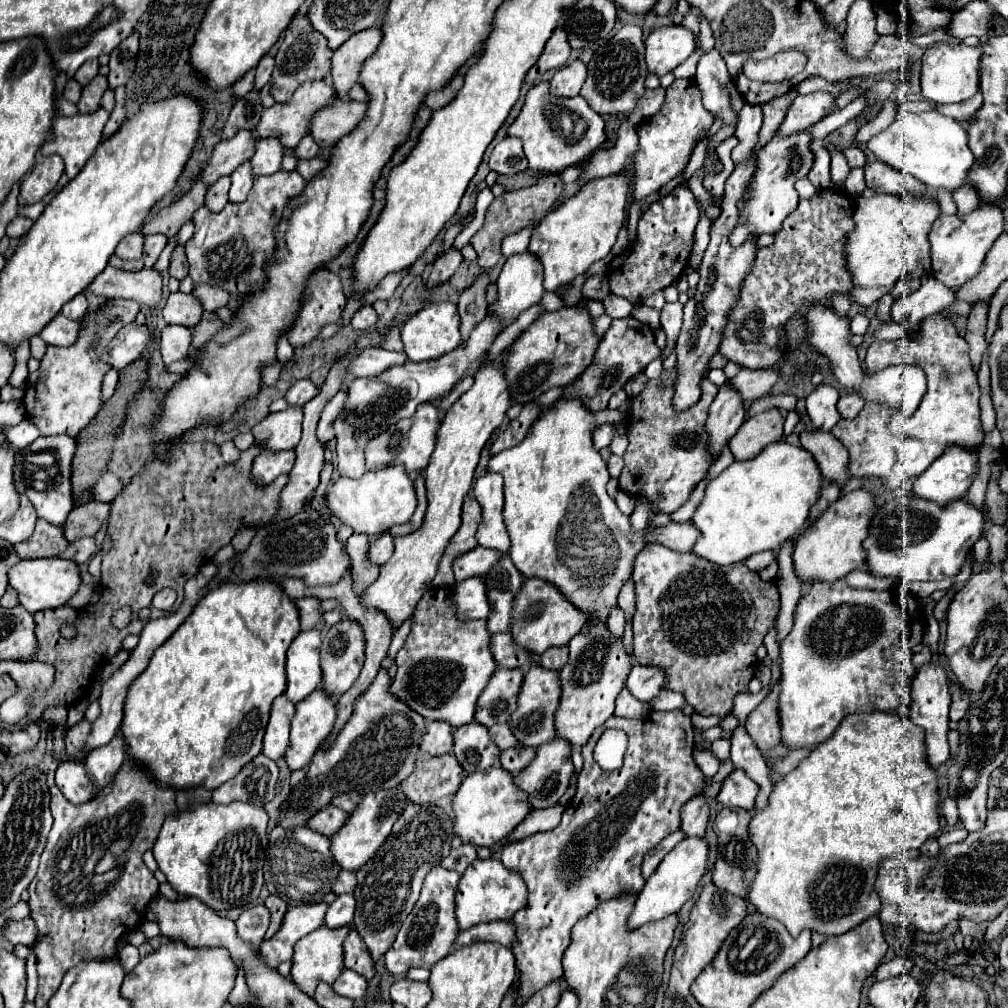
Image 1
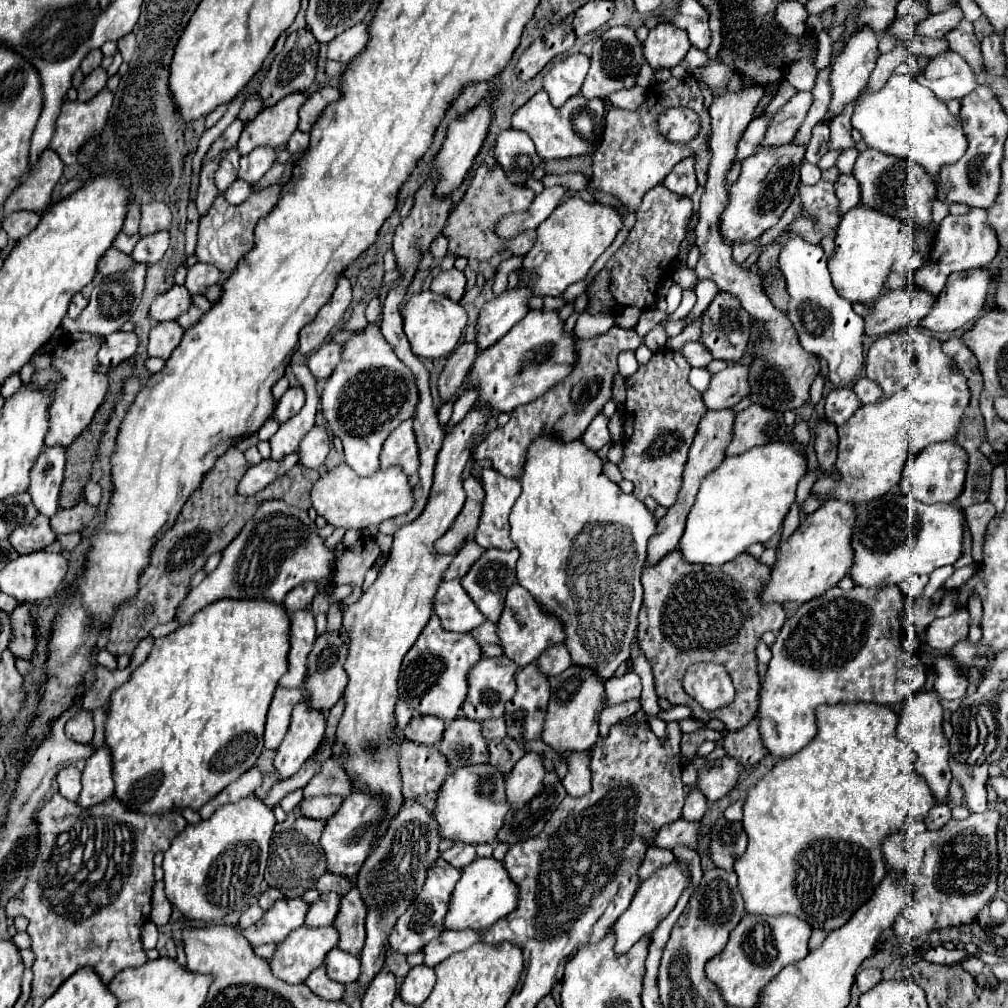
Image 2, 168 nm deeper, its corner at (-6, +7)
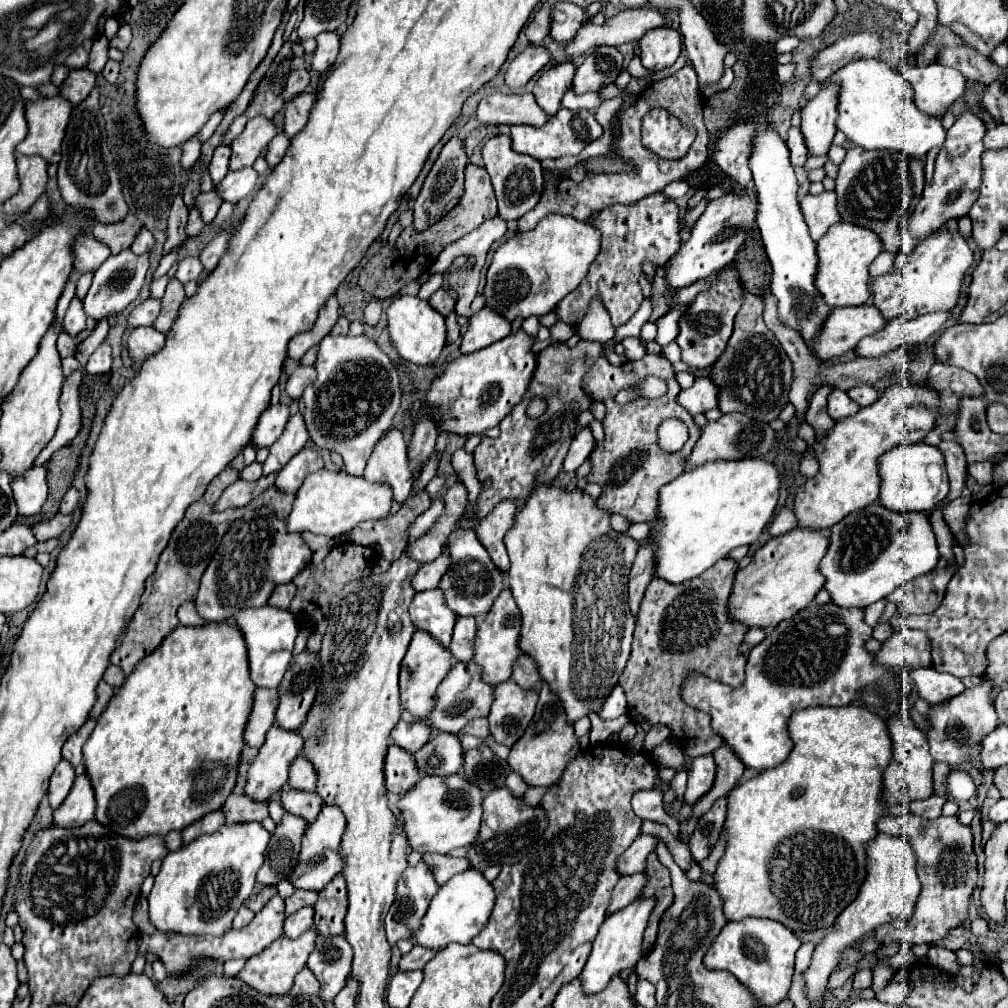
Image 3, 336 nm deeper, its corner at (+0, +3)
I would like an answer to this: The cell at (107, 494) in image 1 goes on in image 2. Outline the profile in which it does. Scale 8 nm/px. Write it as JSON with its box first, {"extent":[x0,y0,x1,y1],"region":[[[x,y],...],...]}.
{"extent":[84,481,102,505],"region":[[[90,481],[90,483],[86,485],[86,489],[84,489],[84,497],[86,497],[86,501],[88,501],[90,505],[100,505],[100,501],[102,501],[102,487],[100,487],[98,483]]]}

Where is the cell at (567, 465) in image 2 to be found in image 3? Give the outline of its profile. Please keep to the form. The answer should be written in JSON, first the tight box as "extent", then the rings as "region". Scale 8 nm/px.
{"extent":[504,487,638,725],"region":[[[564,487],[536,489],[528,497],[528,505],[518,509],[516,525],[506,533],[504,545],[510,557],[508,583],[522,617],[520,651],[534,659],[538,673],[550,691],[562,701],[566,721],[574,725],[590,711],[602,709],[604,699],[618,685],[618,677],[630,657],[630,643],[634,633],[632,615],[628,613],[628,573],[634,563],[638,543],[622,533],[610,529],[610,515],[596,509],[596,501],[582,495],[580,489],[566,491]]]}

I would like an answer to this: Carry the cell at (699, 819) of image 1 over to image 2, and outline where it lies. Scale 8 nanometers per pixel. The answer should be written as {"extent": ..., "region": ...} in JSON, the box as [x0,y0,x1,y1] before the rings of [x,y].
{"extent":[654,819,700,849],"region":[[[678,819],[670,825],[664,825],[658,831],[658,837],[654,841],[654,845],[658,847],[666,847],[666,849],[674,849],[678,845],[686,845],[690,849],[696,849],[698,845],[698,829],[700,829],[700,821],[686,821],[686,819]]]}

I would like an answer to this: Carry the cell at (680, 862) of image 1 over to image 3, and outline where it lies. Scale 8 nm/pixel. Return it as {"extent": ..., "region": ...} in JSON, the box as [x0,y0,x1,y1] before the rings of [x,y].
{"extent":[580,899,654,995],"region":[[[636,899],[636,903],[616,911],[616,915],[606,917],[606,921],[600,927],[600,933],[596,935],[596,941],[592,945],[592,953],[580,973],[580,983],[582,983],[584,993],[594,995],[594,993],[602,991],[614,975],[622,973],[624,969],[632,969],[638,963],[638,959],[642,957],[640,939],[644,935],[644,929],[648,923],[648,913],[652,911],[652,905],[654,905],[654,901]]]}

